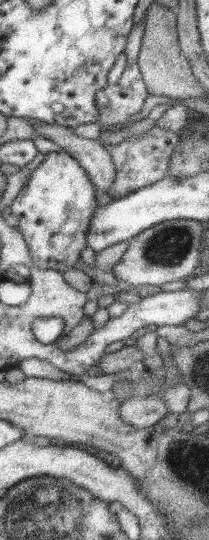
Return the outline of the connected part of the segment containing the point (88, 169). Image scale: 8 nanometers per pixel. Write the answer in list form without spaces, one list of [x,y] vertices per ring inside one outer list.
[[[51,123],[31,124],[37,135],[55,142],[65,153],[79,162],[89,181],[99,191],[107,192],[111,187],[116,172],[111,156],[104,146],[96,139],[86,139],[66,128]]]

